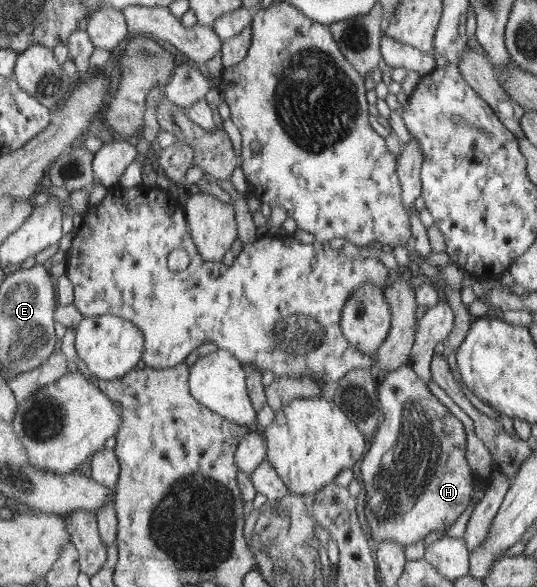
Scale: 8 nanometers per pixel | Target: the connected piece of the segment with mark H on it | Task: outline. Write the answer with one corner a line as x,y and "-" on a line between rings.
408,364
387,373
378,383
376,395
381,409
380,422
358,465
360,485
364,486
366,525
370,527
374,543
390,540
403,545
414,543
431,531
446,530
471,501
469,495
474,479
465,459
464,430
455,415
442,405

